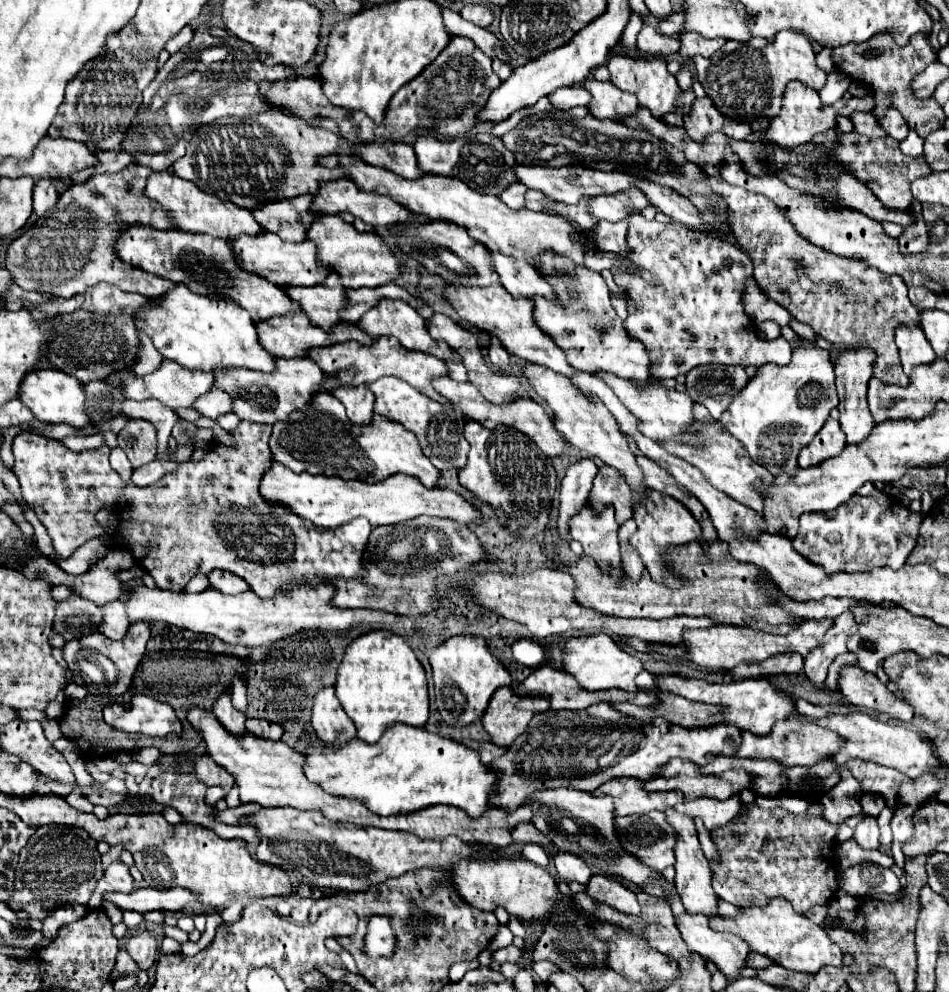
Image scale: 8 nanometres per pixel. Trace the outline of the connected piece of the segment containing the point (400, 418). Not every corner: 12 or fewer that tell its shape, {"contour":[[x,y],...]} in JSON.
{"contour":[[397,377],[369,385],[375,413],[415,433],[439,469],[461,469],[469,443],[455,407]]}

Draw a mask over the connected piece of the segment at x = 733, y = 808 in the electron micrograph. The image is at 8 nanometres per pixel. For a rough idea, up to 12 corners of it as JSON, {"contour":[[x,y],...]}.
{"contour":[[700,797],[674,808],[705,827],[729,823],[741,811],[739,797]]}

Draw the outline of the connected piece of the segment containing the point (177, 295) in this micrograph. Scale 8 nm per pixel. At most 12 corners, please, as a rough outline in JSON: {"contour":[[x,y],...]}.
{"contour":[[187,285],[133,317],[187,369],[265,373],[251,315]]}

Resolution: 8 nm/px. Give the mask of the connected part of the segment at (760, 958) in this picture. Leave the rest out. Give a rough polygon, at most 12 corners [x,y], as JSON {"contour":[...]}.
{"contour":[[751,953],[747,957],[747,967],[763,969],[773,961],[765,955]]}

